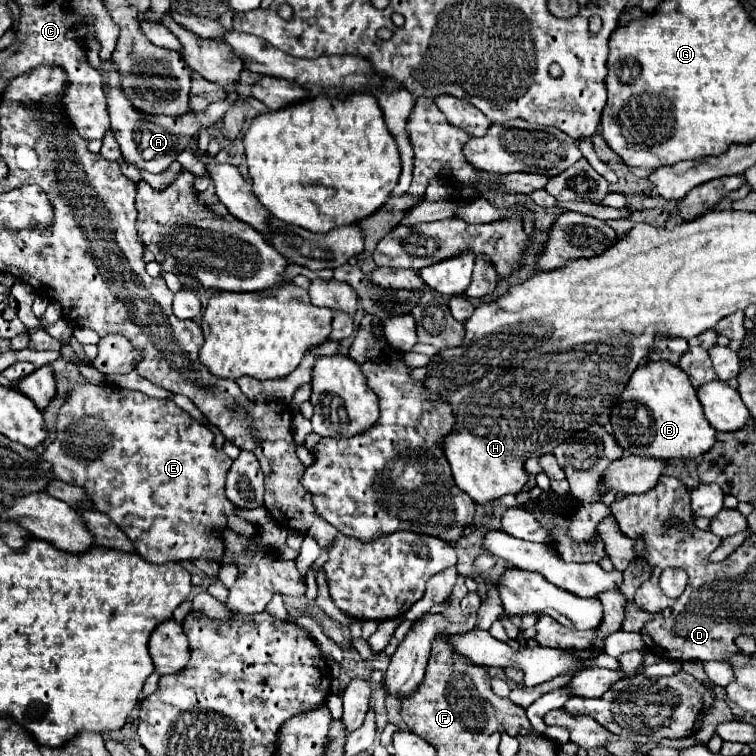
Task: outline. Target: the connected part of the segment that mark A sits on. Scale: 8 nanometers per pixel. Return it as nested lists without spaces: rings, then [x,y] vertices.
[[[112,61],[108,63],[102,63],[102,69],[100,73],[104,77],[108,77],[110,81],[110,89],[106,93],[106,99],[108,99],[108,113],[110,113],[110,119],[112,119],[112,131],[114,131],[114,137],[120,145],[120,151],[122,151],[122,159],[130,165],[134,165],[136,169],[142,169],[142,171],[150,171],[150,173],[162,173],[170,167],[172,161],[176,161],[178,153],[182,153],[184,149],[188,149],[192,137],[198,135],[198,131],[202,127],[212,127],[216,125],[222,115],[226,113],[228,109],[228,103],[236,101],[240,98],[240,95],[233,91],[233,95],[230,95],[230,99],[226,101],[216,101],[212,103],[208,109],[204,109],[202,113],[186,113],[186,115],[180,115],[180,117],[164,117],[164,115],[142,115],[140,111],[136,111],[124,91],[120,91],[120,87],[114,87],[114,79],[120,77],[120,73],[114,69]]]

